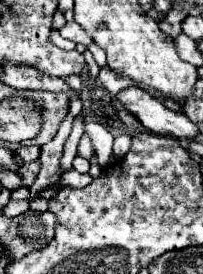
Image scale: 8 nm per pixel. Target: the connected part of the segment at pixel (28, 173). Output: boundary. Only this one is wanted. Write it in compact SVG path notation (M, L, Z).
M17 160L23 168L19 170L19 174L23 176L23 180L25 180L25 186L29 188L31 184L33 184L33 180L35 180L35 176L37 176L37 172L39 172L39 162L21 162L21 160Z

